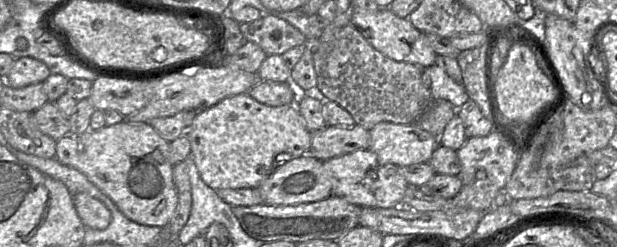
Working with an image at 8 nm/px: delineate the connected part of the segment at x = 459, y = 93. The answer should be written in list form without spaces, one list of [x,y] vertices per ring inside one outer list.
[[[437,64],[425,68],[431,77],[430,91],[433,100],[447,100],[455,108],[460,108],[470,98],[462,83],[454,81]]]

